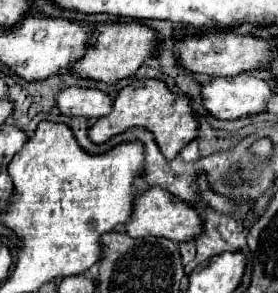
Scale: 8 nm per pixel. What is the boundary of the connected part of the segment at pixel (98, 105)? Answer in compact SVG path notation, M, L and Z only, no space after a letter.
M66 87L56 97L56 107L62 115L68 117L86 117L100 119L112 111L112 101L106 93L98 89Z

